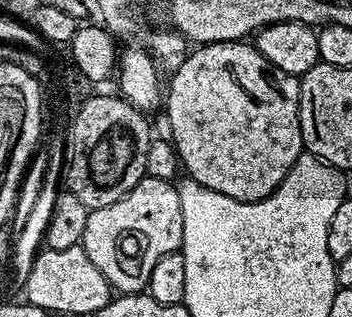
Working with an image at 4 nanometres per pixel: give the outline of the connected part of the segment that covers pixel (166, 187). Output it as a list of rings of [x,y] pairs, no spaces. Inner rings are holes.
[[[146,177],[119,201],[90,210],[80,246],[114,292],[141,293],[149,286],[155,261],[178,250],[184,232],[183,205],[176,186],[168,179]]]

